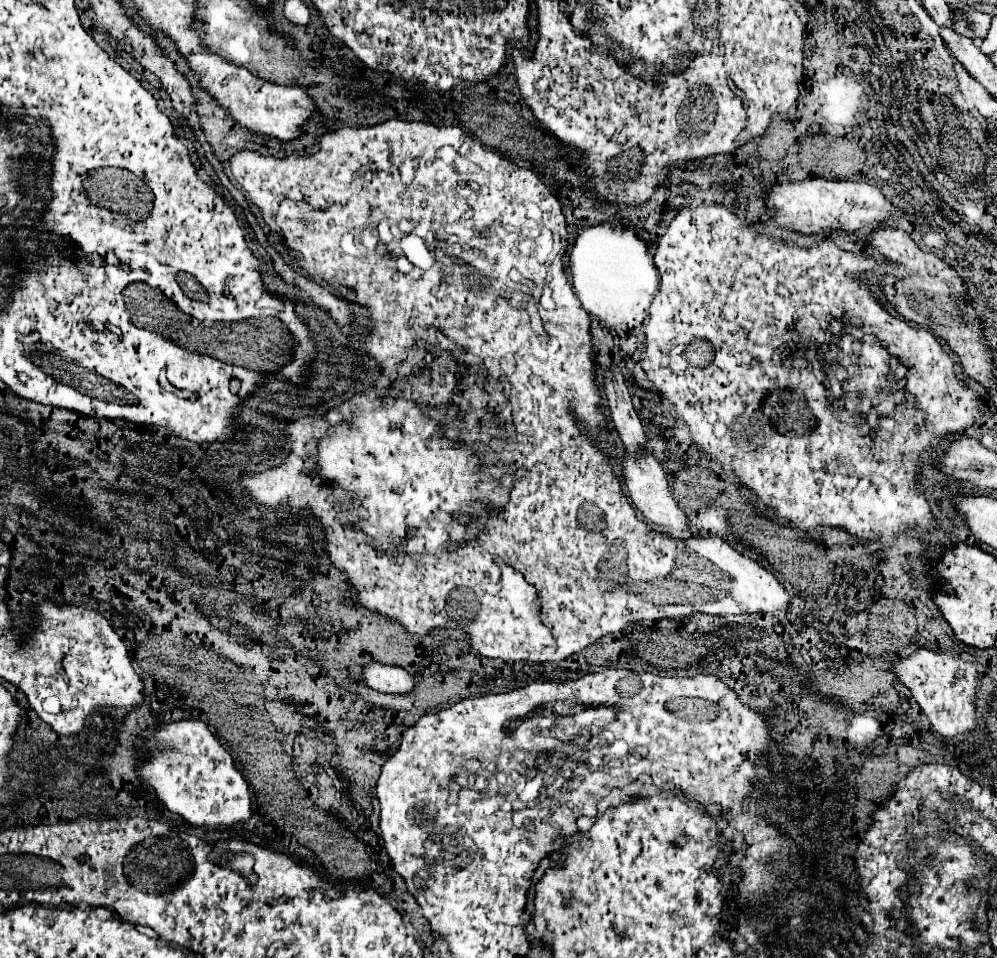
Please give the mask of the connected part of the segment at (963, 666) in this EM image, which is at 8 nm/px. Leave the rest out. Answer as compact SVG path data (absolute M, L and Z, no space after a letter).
M916 649L904 659L894 661L888 667L896 679L912 691L912 697L922 707L924 715L930 719L932 727L944 735L954 737L960 733L970 733L976 729L976 693L978 693L978 671L976 665L966 663L942 653L932 653L928 649Z

